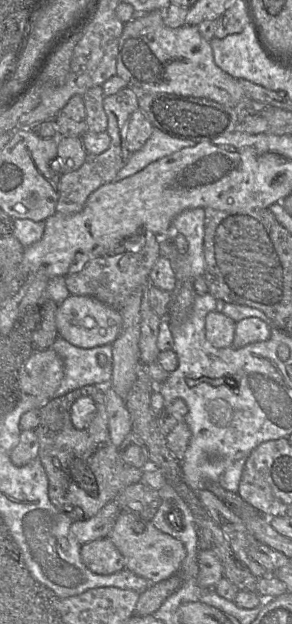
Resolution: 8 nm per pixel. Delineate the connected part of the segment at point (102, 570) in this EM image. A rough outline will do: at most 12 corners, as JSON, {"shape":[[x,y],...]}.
{"shape":[[109,537],[81,547],[81,559],[95,574],[125,569]]}

